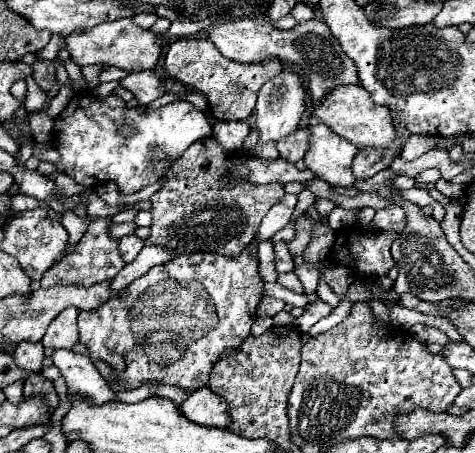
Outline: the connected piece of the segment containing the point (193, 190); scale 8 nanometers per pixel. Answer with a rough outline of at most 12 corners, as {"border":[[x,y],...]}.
{"border":[[191,144],[151,196],[145,244],[237,256],[283,184],[217,184],[229,156]]}

